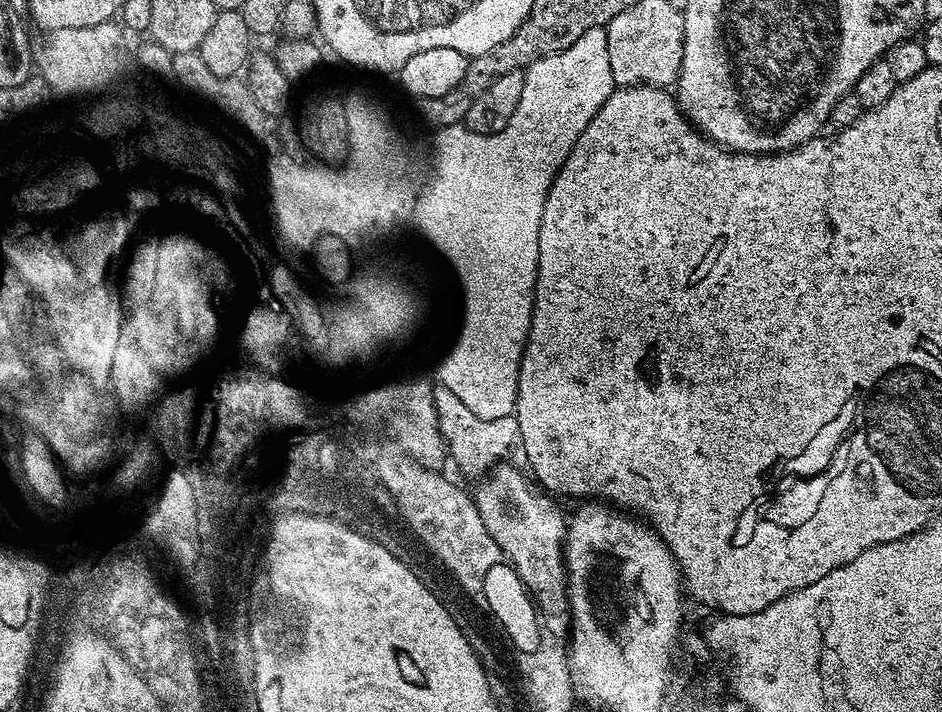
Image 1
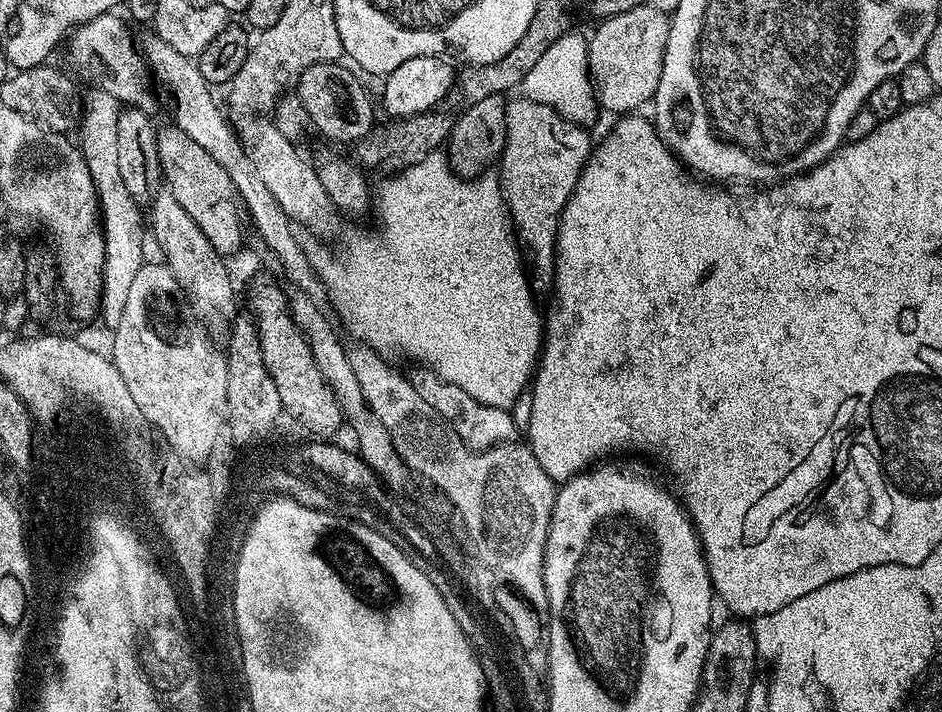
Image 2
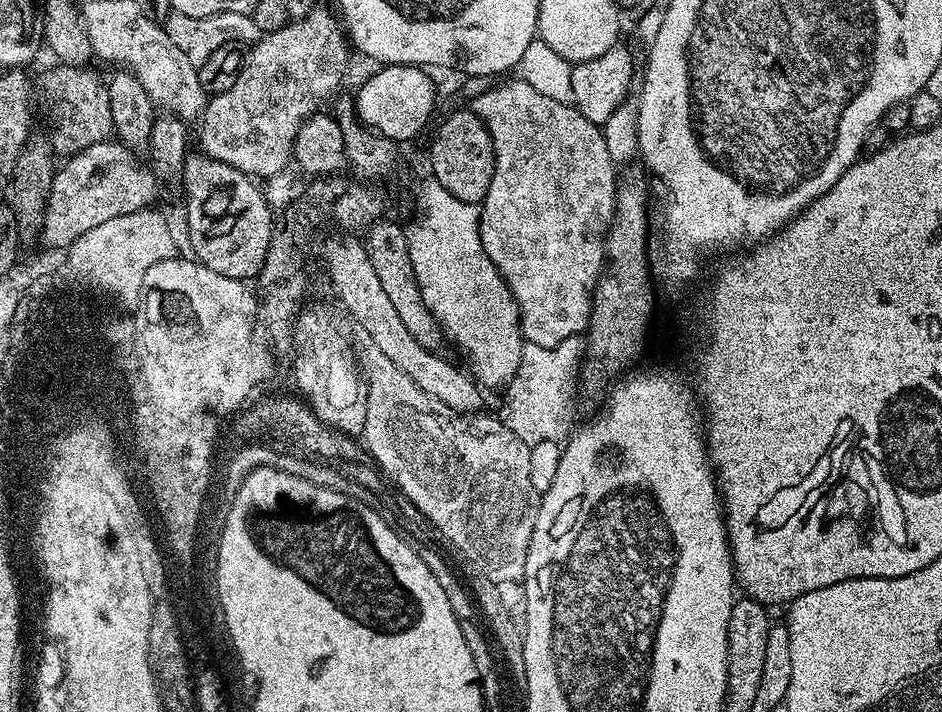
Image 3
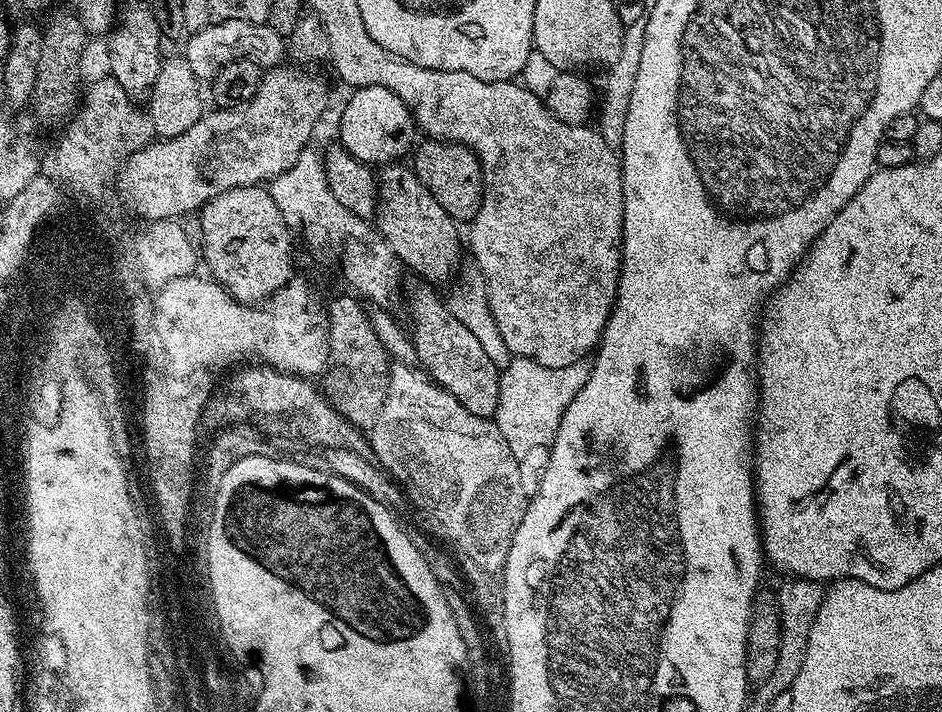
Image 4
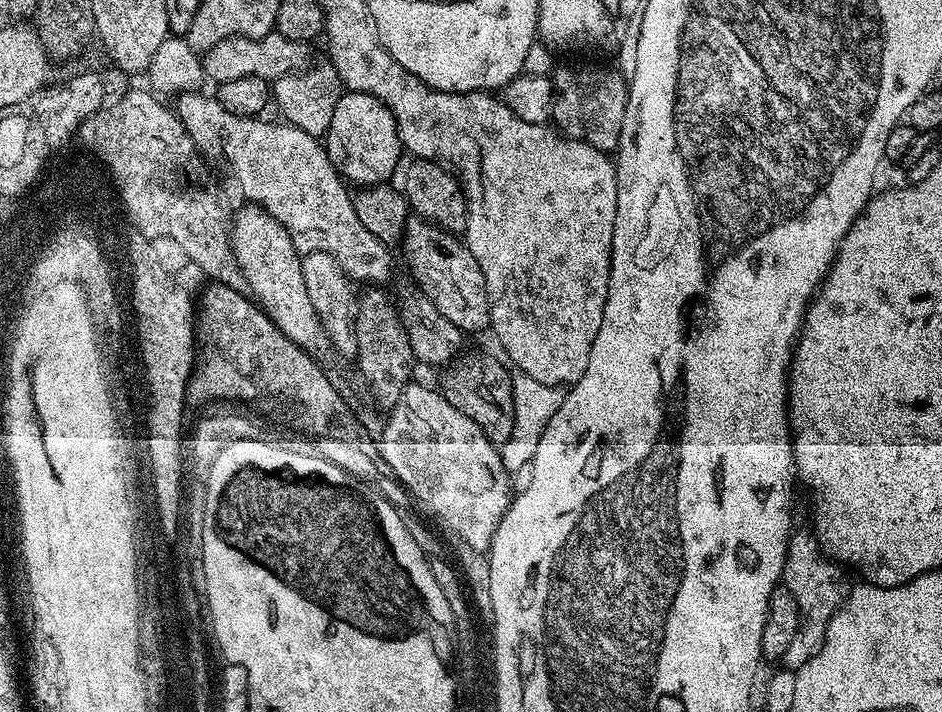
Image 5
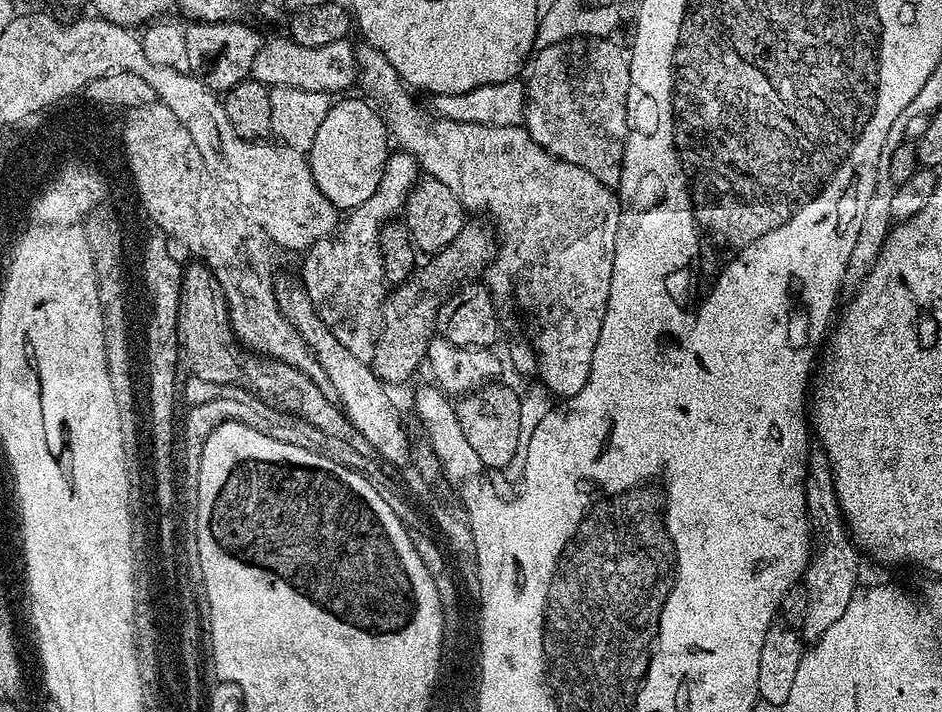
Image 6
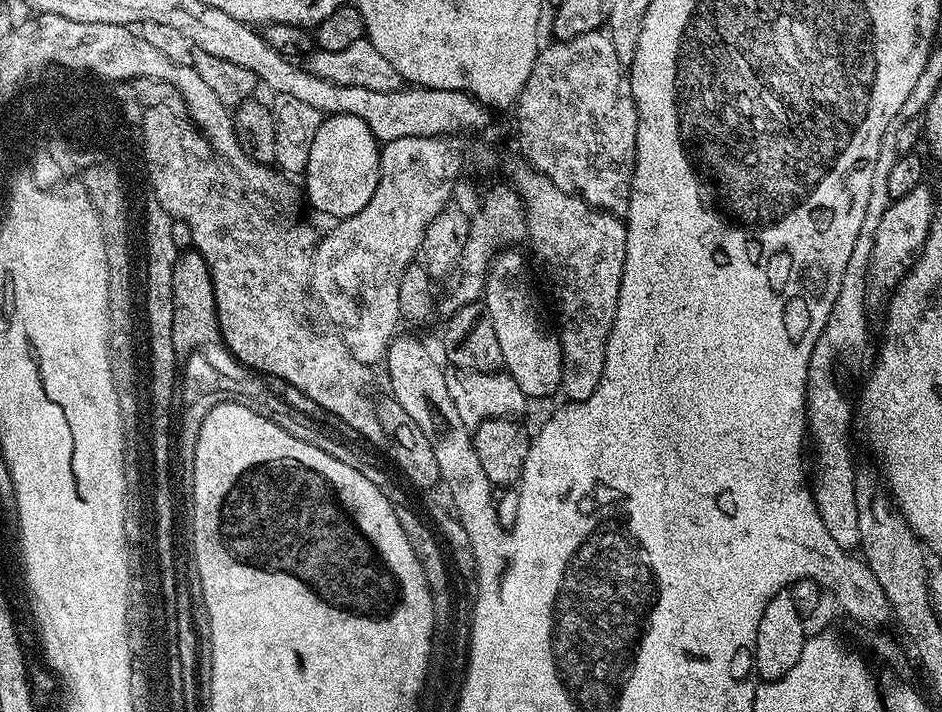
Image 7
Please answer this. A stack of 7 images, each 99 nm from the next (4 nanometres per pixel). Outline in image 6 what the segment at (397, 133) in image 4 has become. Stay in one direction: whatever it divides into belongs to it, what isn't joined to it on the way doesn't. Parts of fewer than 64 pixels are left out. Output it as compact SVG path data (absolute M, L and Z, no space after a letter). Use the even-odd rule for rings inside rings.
M348 98L333 103L322 126L318 126L314 146L308 148L306 155L314 182L318 182L318 190L322 190L338 210L351 210L362 206L362 202L378 190L378 182L382 182L390 155L390 133L383 115L367 99L344 99Z

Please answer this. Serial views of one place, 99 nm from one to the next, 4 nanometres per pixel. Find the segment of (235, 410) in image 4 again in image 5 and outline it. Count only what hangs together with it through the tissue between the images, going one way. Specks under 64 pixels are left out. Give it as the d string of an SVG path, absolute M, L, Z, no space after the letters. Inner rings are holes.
M219 282L205 283L198 296L198 315L195 319L196 324L210 324L210 330L208 334L196 334L200 372L194 372L196 380L192 380L192 404L200 404L200 400L212 400L212 396L236 396L236 400L248 400L248 404L264 408L268 416L276 416L276 420L292 424L289 433L318 440L338 438L338 442L351 444L362 454L368 455L370 462L374 462L377 477L392 475L392 467L390 462L386 462L377 437L372 437L364 429L363 422L352 413L351 406L344 401L343 394L332 385L332 380L324 373L322 365L313 356L306 354L306 350L290 342L290 338L286 338L286 334L282 334L282 330L274 326L264 309L249 299L241 289Z

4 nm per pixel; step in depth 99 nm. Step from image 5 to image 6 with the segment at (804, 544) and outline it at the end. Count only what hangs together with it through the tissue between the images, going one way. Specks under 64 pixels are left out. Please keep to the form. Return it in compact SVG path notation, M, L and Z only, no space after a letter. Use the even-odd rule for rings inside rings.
M823 450L813 451L809 455L804 485L814 551L802 581L804 589L808 591L808 609L802 625L802 636L805 641L815 642L822 638L822 634L826 634L830 626L834 626L834 622L838 622L838 618L842 618L842 614L846 614L846 606L850 606L850 598L858 587L856 579L860 576L862 556L856 541L848 533L848 525L840 511L832 466Z

